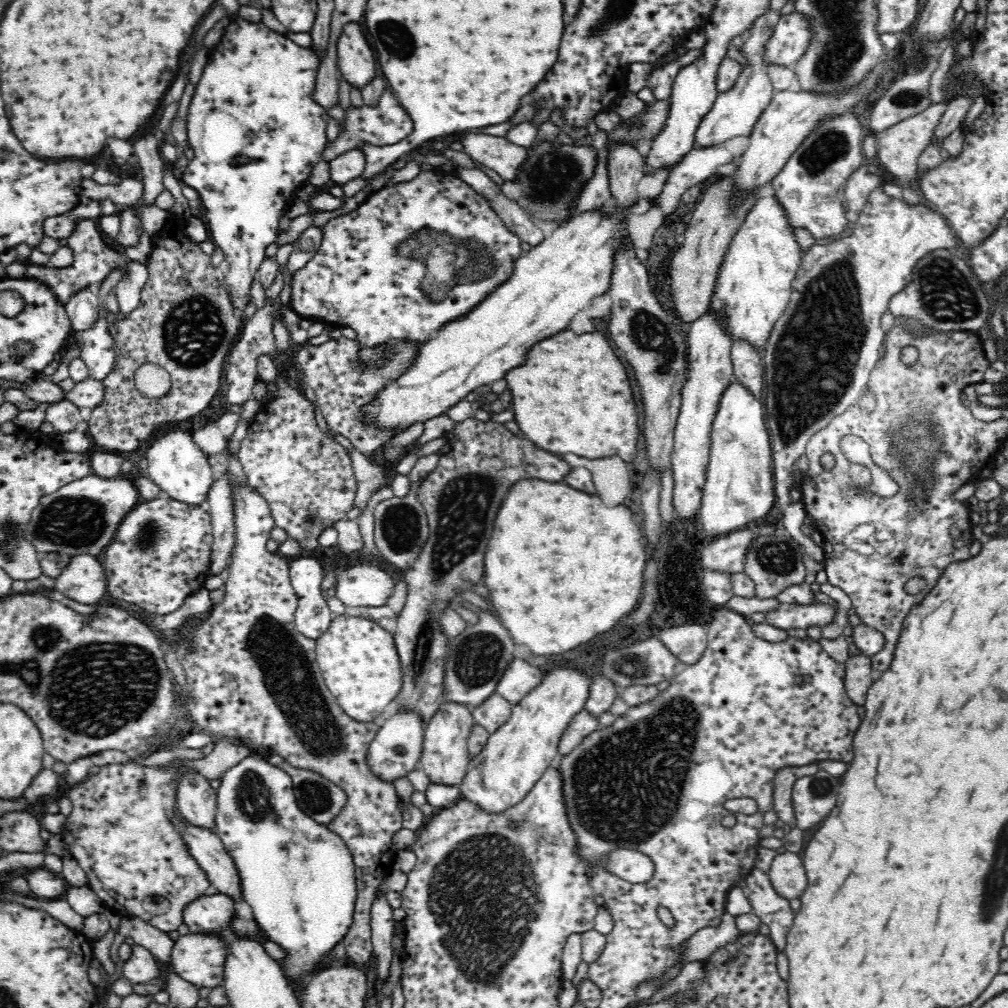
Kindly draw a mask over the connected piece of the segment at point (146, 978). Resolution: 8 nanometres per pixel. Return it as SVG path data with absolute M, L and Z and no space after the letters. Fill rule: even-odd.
M132 944L131 959L122 965L123 975L133 984L144 984L160 976L156 957L146 948Z

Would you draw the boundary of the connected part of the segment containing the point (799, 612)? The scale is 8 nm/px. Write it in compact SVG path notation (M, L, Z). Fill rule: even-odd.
M818 591L810 604L781 604L764 613L764 623L788 631L800 628L825 627L836 616L836 606L830 604L830 598Z

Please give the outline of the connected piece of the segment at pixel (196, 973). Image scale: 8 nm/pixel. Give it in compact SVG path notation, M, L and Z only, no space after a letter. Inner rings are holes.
M196 932L180 937L173 944L171 960L168 962L173 966L178 976L195 984L199 988L216 988L223 986L225 981L225 964L229 955L225 934L214 934L213 932Z

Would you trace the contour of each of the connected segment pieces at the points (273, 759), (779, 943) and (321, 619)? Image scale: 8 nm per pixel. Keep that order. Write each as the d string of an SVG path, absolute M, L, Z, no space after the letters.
M268 754L266 760L292 777L298 807L318 824L327 826L346 808L348 795L326 777L292 766L277 754Z
M756 866L746 876L745 881L745 893L753 913L770 933L777 953L784 954L787 934L795 917L789 901L774 891L769 875Z
M299 556L290 562L291 585L298 595L294 624L309 639L318 640L329 628L333 612L322 595L326 564L318 558Z

